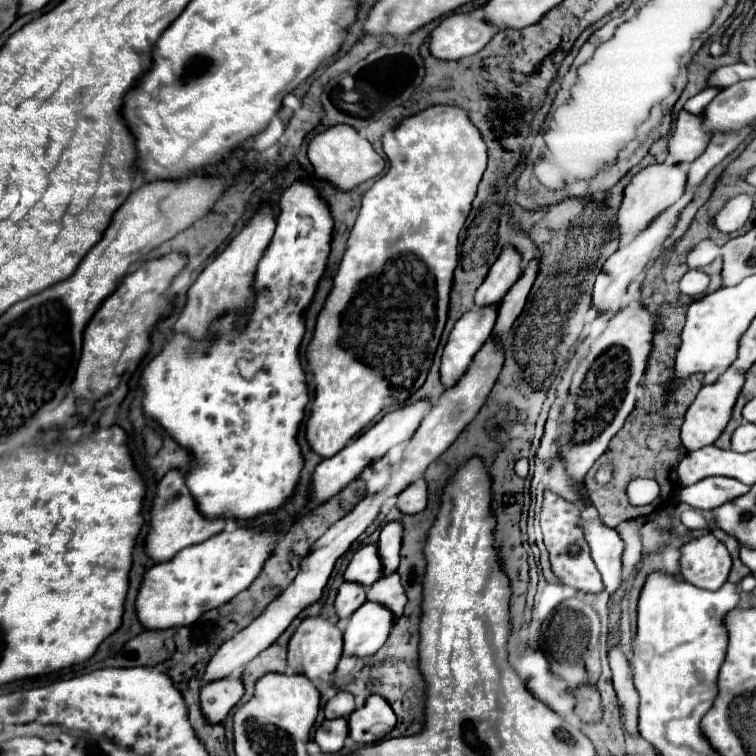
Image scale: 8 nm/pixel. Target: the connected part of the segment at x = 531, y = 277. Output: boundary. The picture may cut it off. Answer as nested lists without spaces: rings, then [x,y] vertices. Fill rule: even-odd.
[[[531,260],[529,266],[523,270],[521,278],[513,284],[513,288],[503,298],[503,302],[499,306],[499,314],[497,314],[497,322],[495,322],[491,338],[495,338],[495,340],[503,338],[507,334],[507,330],[511,328],[511,324],[515,322],[515,318],[521,314],[521,310],[525,306],[525,300],[527,300],[527,294],[529,294],[533,282],[535,282],[537,266],[539,266],[539,260]]]

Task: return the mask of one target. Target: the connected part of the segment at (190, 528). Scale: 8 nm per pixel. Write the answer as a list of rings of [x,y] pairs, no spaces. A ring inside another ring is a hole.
[[[169,470],[159,486],[157,486],[157,496],[153,500],[153,510],[151,510],[151,530],[147,534],[147,554],[155,560],[155,562],[163,562],[163,560],[171,560],[179,550],[205,542],[207,538],[223,532],[227,520],[225,518],[203,518],[203,514],[197,510],[197,502],[191,496],[187,484],[185,484],[185,474],[181,470]]]

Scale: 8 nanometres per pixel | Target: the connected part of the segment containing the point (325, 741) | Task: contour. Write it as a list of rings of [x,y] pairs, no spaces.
[[[335,718],[335,720],[325,720],[317,730],[315,730],[315,742],[319,748],[327,754],[339,752],[343,748],[343,742],[349,734],[347,720],[345,718]]]

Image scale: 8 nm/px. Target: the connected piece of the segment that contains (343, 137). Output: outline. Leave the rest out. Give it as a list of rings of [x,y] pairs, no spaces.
[[[333,126],[327,132],[315,136],[307,150],[309,162],[313,164],[315,176],[333,184],[341,192],[357,188],[361,182],[375,178],[385,168],[385,160],[373,150],[367,138],[361,138],[351,126]]]

